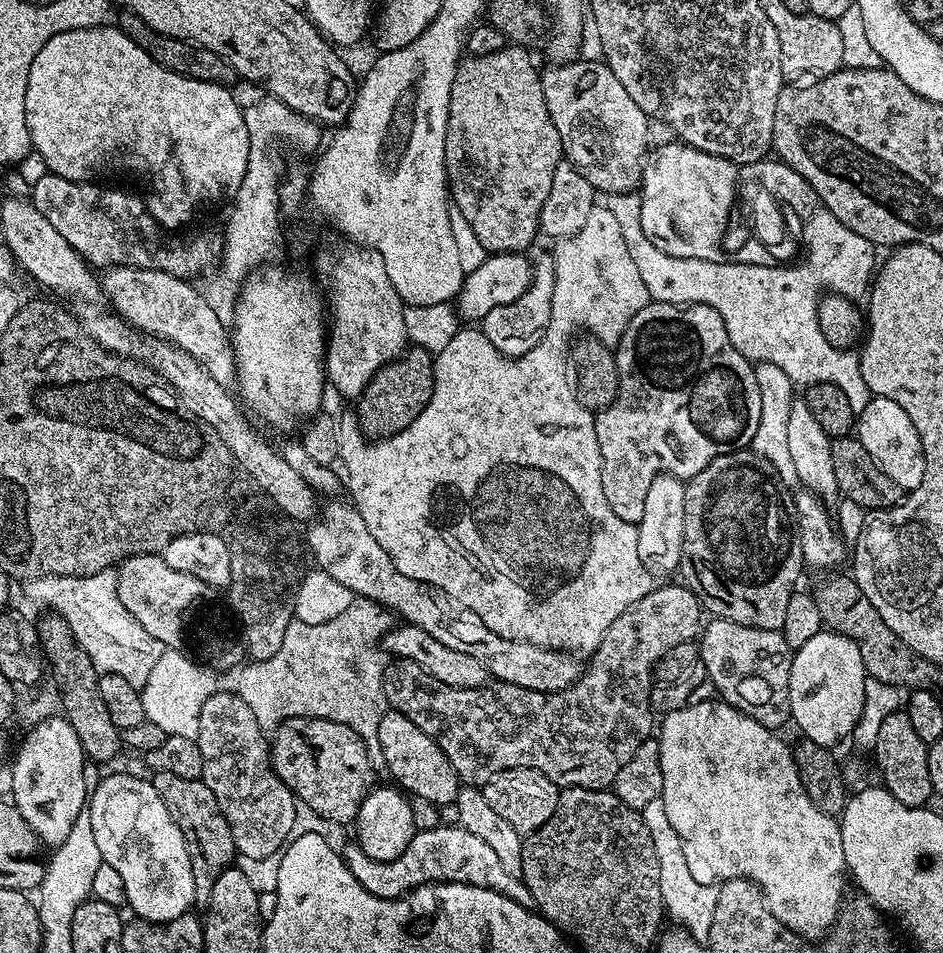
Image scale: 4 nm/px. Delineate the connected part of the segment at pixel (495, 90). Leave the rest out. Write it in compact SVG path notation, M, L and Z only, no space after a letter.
M507 46L496 53L472 56L461 59L454 74L454 86L450 90L450 106L448 107L448 125L446 126L446 142L444 143L444 170L446 183L450 193L450 200L462 212L467 222L470 222L475 237L481 242L488 254L498 252L523 253L535 242L540 232L540 215L542 214L542 202L550 195L550 182L554 182L554 170L562 162L564 151L562 142L558 138L558 130L554 130L554 122L550 118L550 110L546 110L546 96L542 94L540 82L541 69L536 68L532 56L527 47Z

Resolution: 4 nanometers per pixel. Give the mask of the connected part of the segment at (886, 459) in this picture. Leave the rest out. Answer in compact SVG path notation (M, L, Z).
M873 396L866 410L862 410L855 417L854 435L866 448L878 470L896 482L900 488L911 490L918 486L918 482L922 482L922 470L926 470L922 454L922 438L918 438L914 422L910 422L906 410L902 410L898 402L890 402L890 398Z

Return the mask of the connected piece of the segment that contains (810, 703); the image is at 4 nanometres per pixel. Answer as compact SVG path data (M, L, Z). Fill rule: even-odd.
M821 630L810 638L810 641L795 649L791 662L790 682L788 683L788 701L791 706L791 721L796 724L800 733L824 748L834 748L835 745L846 740L856 728L858 718L862 718L864 705L864 682L866 673L862 666L862 654L858 654L858 646L853 640L838 635L836 632Z

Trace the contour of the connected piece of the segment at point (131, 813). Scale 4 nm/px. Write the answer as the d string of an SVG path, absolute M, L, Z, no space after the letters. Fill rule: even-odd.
M116 772L113 776L106 777L97 788L95 785L91 789L86 811L90 814L90 827L98 842L101 861L114 866L122 878L127 907L132 907L131 915L146 920L149 924L165 924L179 916L189 915L190 909L195 905L196 895L186 838L182 830L178 830L174 818L170 818L170 810L166 810L166 802L162 802L151 779L143 780L128 772Z

